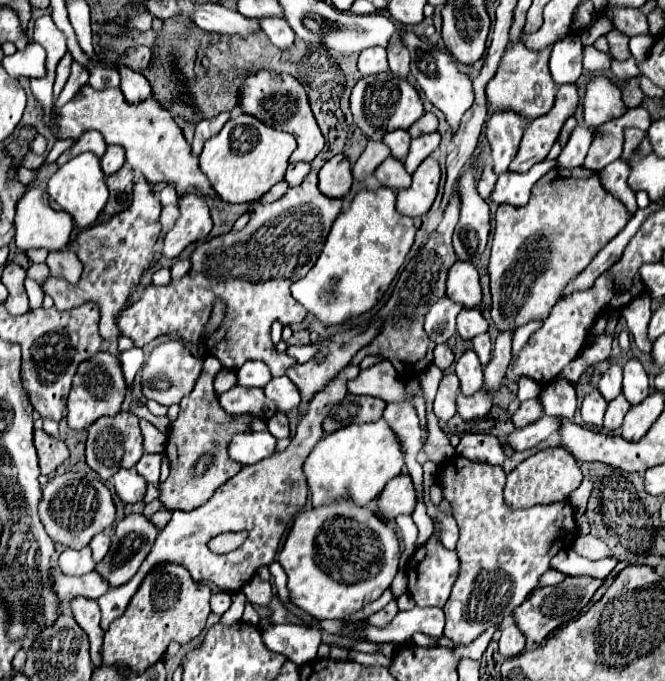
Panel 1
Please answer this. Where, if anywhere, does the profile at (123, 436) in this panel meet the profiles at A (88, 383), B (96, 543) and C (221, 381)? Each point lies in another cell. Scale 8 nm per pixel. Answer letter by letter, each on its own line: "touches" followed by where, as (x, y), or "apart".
A: touches (103, 416)
B: apart
C: apart

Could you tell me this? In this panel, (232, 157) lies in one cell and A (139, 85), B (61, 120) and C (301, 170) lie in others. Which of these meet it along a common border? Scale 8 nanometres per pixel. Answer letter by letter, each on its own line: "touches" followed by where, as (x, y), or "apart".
A: apart
B: touches (207, 178)
C: touches (286, 170)

